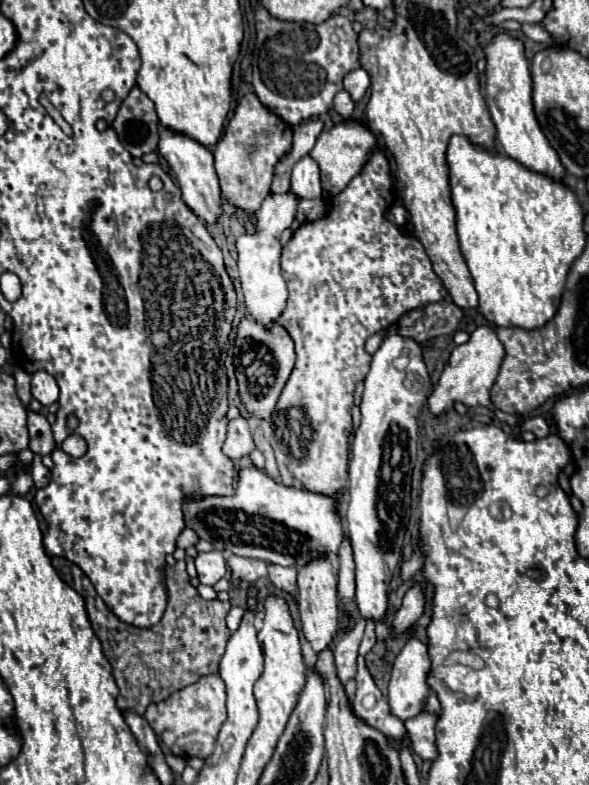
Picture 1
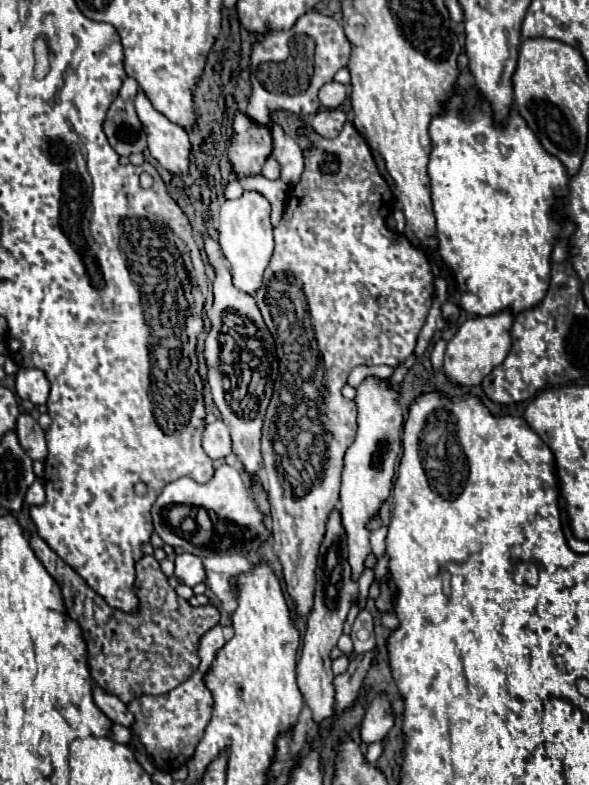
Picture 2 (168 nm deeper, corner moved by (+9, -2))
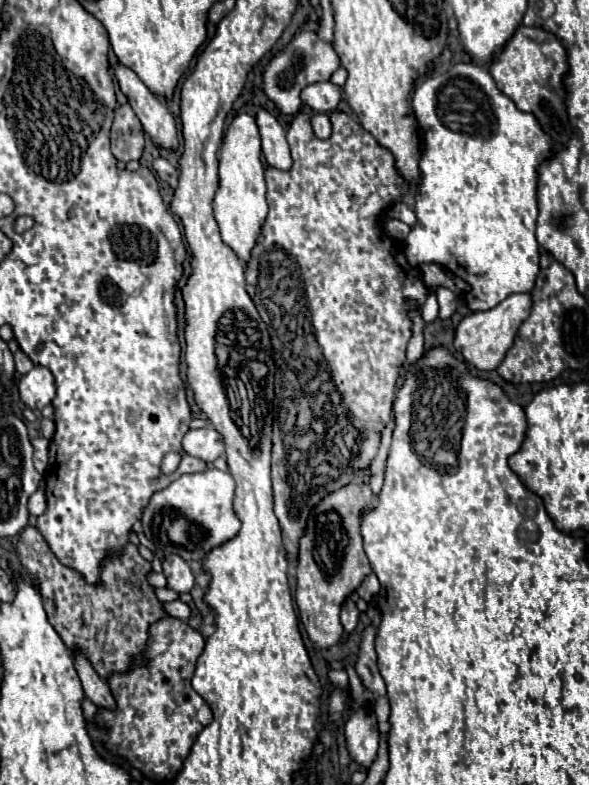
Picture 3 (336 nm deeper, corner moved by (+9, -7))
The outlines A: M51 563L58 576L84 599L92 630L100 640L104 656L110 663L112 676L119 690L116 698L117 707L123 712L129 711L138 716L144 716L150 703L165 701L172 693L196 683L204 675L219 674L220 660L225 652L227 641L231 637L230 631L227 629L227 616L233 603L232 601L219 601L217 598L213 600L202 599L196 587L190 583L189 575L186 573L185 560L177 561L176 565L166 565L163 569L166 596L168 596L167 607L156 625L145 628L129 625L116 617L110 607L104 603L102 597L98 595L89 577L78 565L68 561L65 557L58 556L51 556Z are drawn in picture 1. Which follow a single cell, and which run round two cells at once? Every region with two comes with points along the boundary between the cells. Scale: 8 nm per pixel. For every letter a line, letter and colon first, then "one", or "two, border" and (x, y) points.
A: one

